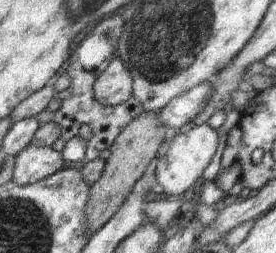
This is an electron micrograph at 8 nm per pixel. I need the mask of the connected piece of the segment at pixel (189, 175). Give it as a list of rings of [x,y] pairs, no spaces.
[[[207,122],[193,125],[185,131],[181,130],[169,140],[167,150],[159,156],[155,169],[155,182],[161,184],[163,193],[168,198],[184,200],[184,196],[202,181],[203,170],[209,166],[209,162],[217,152],[219,142],[217,134],[216,125]]]

